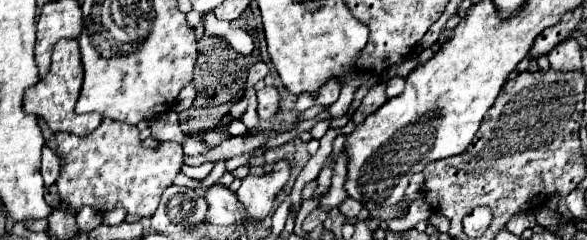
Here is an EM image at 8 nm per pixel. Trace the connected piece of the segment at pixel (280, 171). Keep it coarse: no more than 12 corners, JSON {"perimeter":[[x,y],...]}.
{"perimeter":[[288,160],[272,172],[250,174],[236,196],[256,224],[290,180]]}

